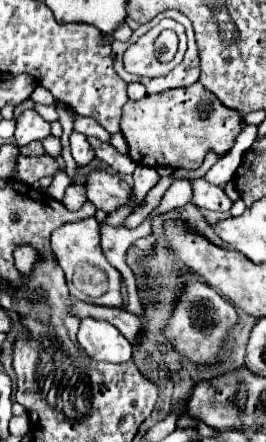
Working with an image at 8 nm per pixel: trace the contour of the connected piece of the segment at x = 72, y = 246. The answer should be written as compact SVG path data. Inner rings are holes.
M91 216L87 220L81 220L81 222L75 222L75 224L63 224L59 226L53 234L51 234L51 250L59 262L59 266L63 268L65 276L67 276L67 284L69 284L69 292L71 296L83 300L83 302L89 302L89 304L101 304L101 306L121 306L123 300L121 300L121 294L119 294L119 280L121 280L121 274L105 260L103 252L101 252L101 244L99 244L99 222ZM79 262L89 262L101 270L107 272L109 276L109 296L99 296L99 298L91 298L91 296L85 296L83 292L75 290L71 278L73 278L73 268L75 264Z

